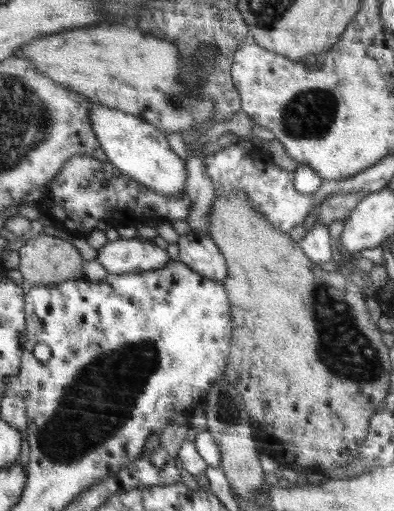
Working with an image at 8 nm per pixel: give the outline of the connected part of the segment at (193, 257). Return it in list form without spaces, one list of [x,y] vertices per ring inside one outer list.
[[[187,233],[178,239],[180,260],[194,272],[224,285],[229,276],[228,262],[216,243],[208,235]]]

